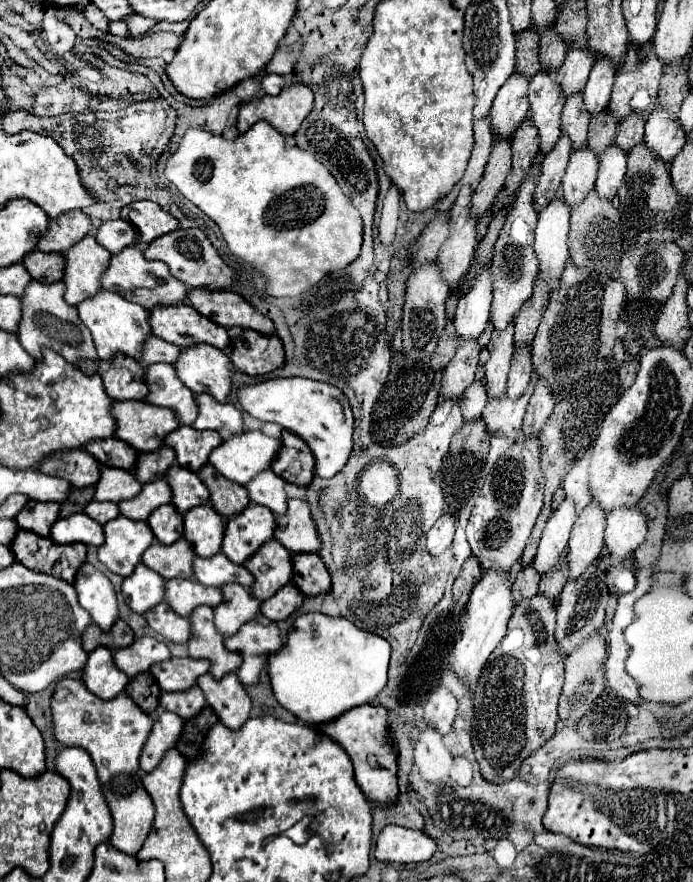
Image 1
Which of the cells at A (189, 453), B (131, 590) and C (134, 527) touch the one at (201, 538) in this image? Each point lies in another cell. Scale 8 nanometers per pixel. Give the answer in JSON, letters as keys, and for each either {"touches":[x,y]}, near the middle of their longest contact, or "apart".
{"A":"apart","B":"apart","C":"apart"}

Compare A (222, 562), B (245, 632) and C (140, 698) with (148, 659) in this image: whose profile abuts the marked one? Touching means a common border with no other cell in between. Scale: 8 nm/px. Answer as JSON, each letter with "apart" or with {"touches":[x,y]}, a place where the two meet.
{"A":"apart","B":"apart","C":{"touches":[138,673]}}

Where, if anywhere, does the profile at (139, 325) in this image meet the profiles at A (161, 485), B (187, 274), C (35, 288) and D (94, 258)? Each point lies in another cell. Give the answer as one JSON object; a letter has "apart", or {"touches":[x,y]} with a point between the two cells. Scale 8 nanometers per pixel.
{"A":"apart","B":"apart","C":{"touches":[89,331]},"D":{"touches":[88,297]}}

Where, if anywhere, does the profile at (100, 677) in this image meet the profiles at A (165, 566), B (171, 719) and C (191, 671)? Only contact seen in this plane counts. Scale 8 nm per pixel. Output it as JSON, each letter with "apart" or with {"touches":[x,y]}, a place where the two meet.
{"A":"apart","B":"apart","C":"apart"}

